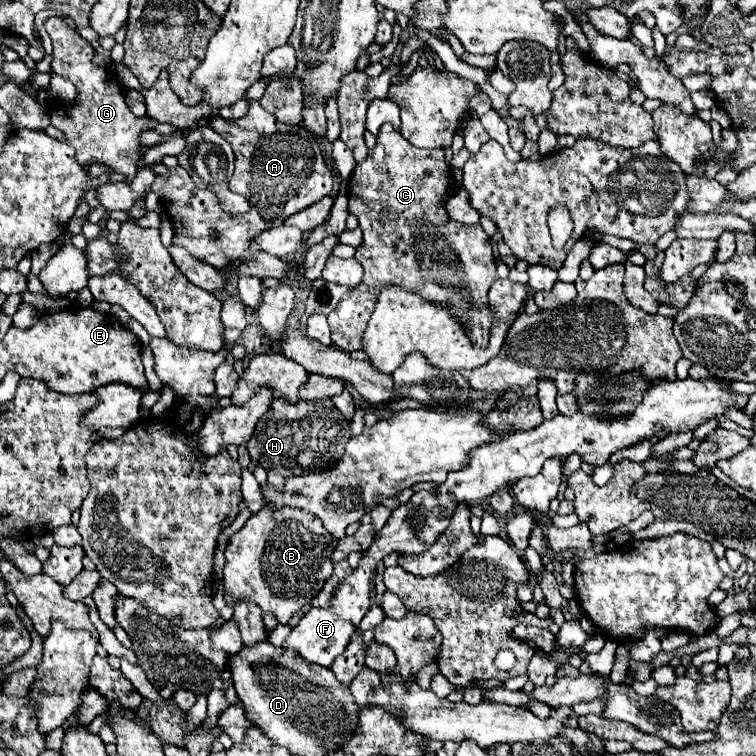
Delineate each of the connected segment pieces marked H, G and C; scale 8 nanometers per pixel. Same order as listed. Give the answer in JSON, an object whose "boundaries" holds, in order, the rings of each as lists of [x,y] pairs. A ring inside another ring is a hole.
{"boundaries":[[[[275,398],[265,416],[259,418],[255,432],[247,442],[247,450],[251,460],[259,462],[265,470],[275,470],[287,478],[325,470],[333,460],[337,460],[337,456],[341,456],[349,438],[349,422],[331,404],[331,400],[289,404],[289,400]]],[[[63,16],[49,18],[45,22],[45,28],[53,40],[51,70],[71,80],[79,92],[77,104],[65,106],[65,112],[59,112],[61,116],[51,118],[53,126],[57,126],[67,136],[67,144],[77,150],[75,160],[79,164],[105,164],[111,168],[111,172],[123,174],[125,182],[131,182],[145,152],[139,136],[147,130],[157,128],[159,122],[153,118],[137,118],[133,116],[133,112],[129,112],[121,82],[105,84],[109,78],[109,70],[91,62],[95,50],[63,20]]],[[[391,124],[381,126],[377,144],[361,164],[355,164],[349,180],[349,212],[359,218],[363,232],[363,244],[355,258],[363,264],[365,278],[327,316],[333,346],[343,352],[361,348],[365,324],[383,286],[401,286],[443,306],[457,318],[473,346],[485,348],[489,344],[491,326],[497,320],[489,308],[487,292],[497,280],[497,264],[481,224],[461,224],[447,214],[447,200],[453,192],[451,176],[441,148],[417,148]]]]}

